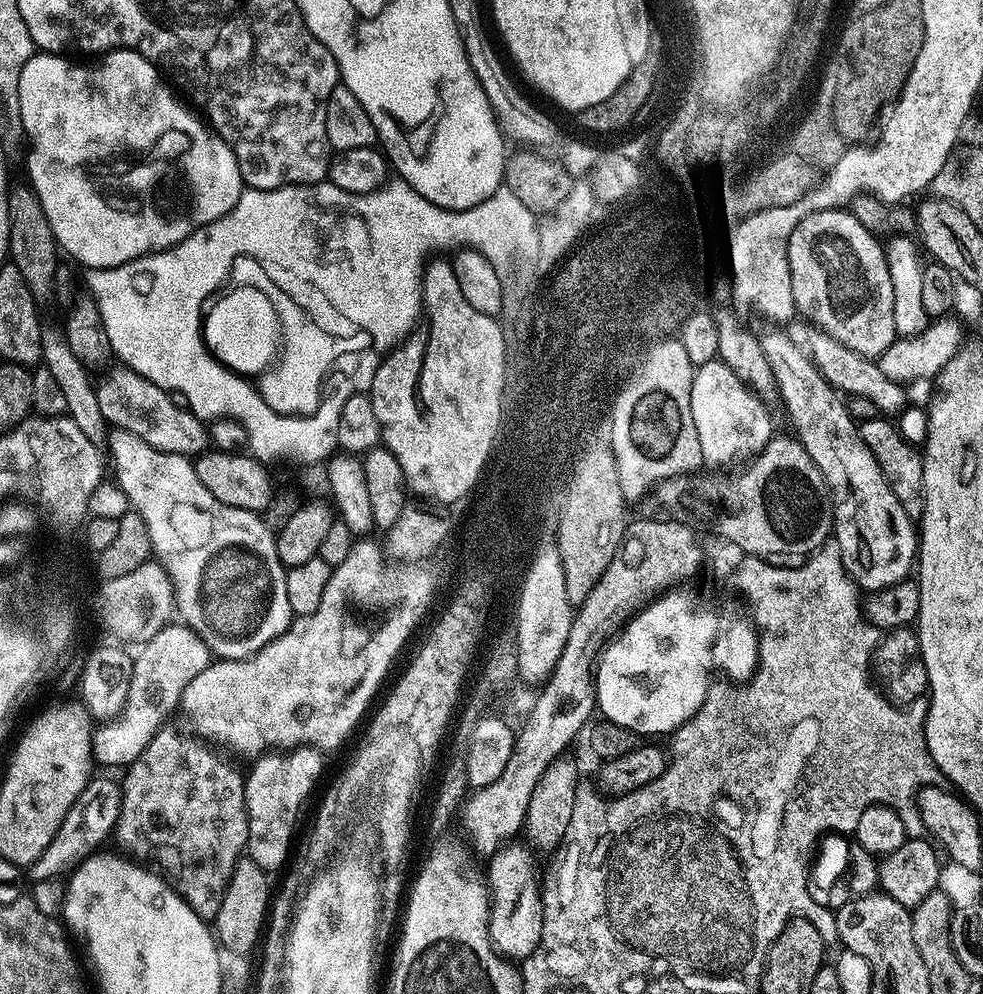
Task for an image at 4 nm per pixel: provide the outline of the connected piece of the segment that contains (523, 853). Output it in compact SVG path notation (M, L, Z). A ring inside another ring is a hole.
M512 847L497 851L491 857L493 860L488 868L488 937L492 939L492 946L501 957L512 962L523 962L531 957L540 944L546 900L540 897L540 880L536 877L536 864L531 856L533 853L527 847Z

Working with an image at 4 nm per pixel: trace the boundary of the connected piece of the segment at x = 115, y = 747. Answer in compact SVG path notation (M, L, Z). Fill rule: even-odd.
M183 622L169 623L139 649L140 657L131 665L128 697L122 704L122 718L104 722L92 733L92 759L108 768L131 766L144 753L144 747L159 728L165 727L168 715L177 711L186 686L194 682L213 663L214 653L207 641Z

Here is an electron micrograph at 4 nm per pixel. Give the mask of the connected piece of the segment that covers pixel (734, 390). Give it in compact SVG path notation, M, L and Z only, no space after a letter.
M715 358L699 365L692 373L690 414L694 418L694 430L698 430L698 442L702 442L704 453L755 454L762 451L774 435L772 416L763 402L759 395L736 377L734 370L724 365L723 360Z

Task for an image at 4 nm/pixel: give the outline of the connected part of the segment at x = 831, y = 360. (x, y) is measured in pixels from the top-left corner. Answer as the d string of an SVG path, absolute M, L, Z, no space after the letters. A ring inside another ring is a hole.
M816 330L813 333L808 344L806 343L807 351L815 362L816 369L824 375L826 382L830 382L837 392L847 394L852 398L858 396L866 398L880 414L890 414L886 412L899 414L904 411L909 403L908 396L904 393L907 392L905 385L894 382L894 378L886 378L886 374L882 374L880 365L875 359L842 346L842 342L838 342L833 336L828 336L824 332Z

